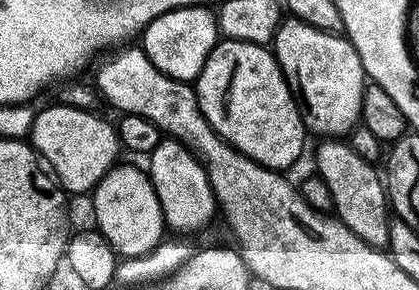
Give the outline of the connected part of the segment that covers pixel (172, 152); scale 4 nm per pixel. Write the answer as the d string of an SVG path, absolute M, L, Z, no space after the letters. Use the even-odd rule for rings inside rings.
M168 137L162 138L160 145L153 150L148 163L147 174L155 185L155 193L163 209L166 228L170 232L178 231L176 234L181 237L197 235L200 231L207 230L212 225L213 218L218 218L219 204L217 194L213 192L213 186L205 172L205 166L184 144Z

